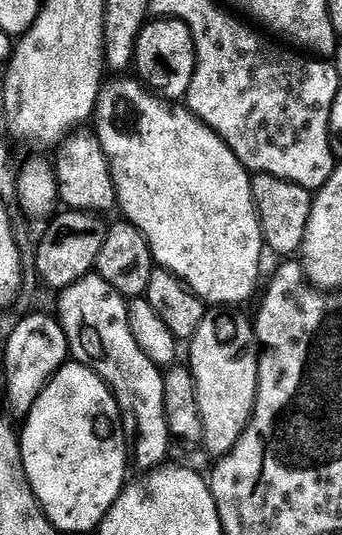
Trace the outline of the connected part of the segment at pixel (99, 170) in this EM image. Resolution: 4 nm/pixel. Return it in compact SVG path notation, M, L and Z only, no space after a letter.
M75 128L57 143L58 155L52 165L58 181L58 201L67 211L103 212L118 205L116 188L110 175L110 161L100 144L98 135L90 128Z

